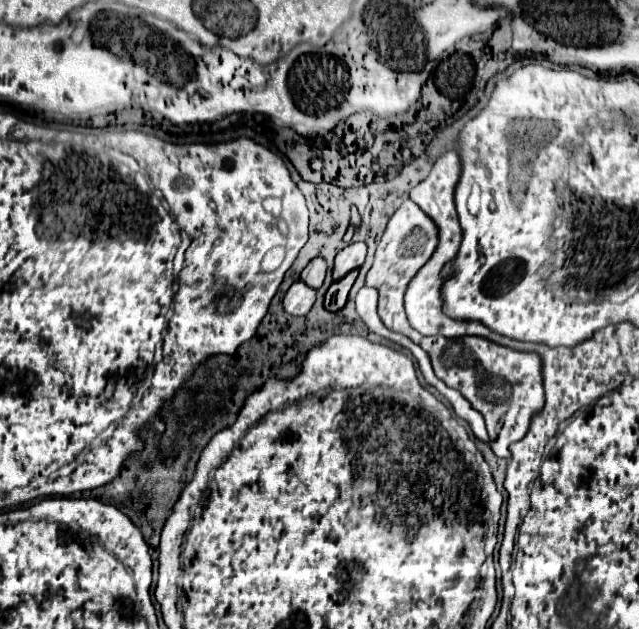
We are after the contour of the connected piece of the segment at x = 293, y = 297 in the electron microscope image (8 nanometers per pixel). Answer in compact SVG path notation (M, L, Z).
M297 280L283 298L283 308L287 314L305 316L315 302L315 290L309 288L303 280Z

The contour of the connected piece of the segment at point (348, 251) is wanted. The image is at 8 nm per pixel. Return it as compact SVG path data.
M355 242L355 244L349 244L347 248L343 248L335 258L333 278L339 280L345 274L349 274L351 270L359 268L365 262L365 254L367 254L367 244L361 244L361 242Z

